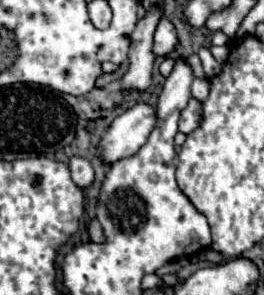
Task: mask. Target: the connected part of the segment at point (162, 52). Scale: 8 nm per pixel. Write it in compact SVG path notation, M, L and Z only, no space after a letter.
M160 17L154 33L154 53L158 57L166 57L170 51L176 49L176 45L178 45L178 37L174 25L166 17Z

